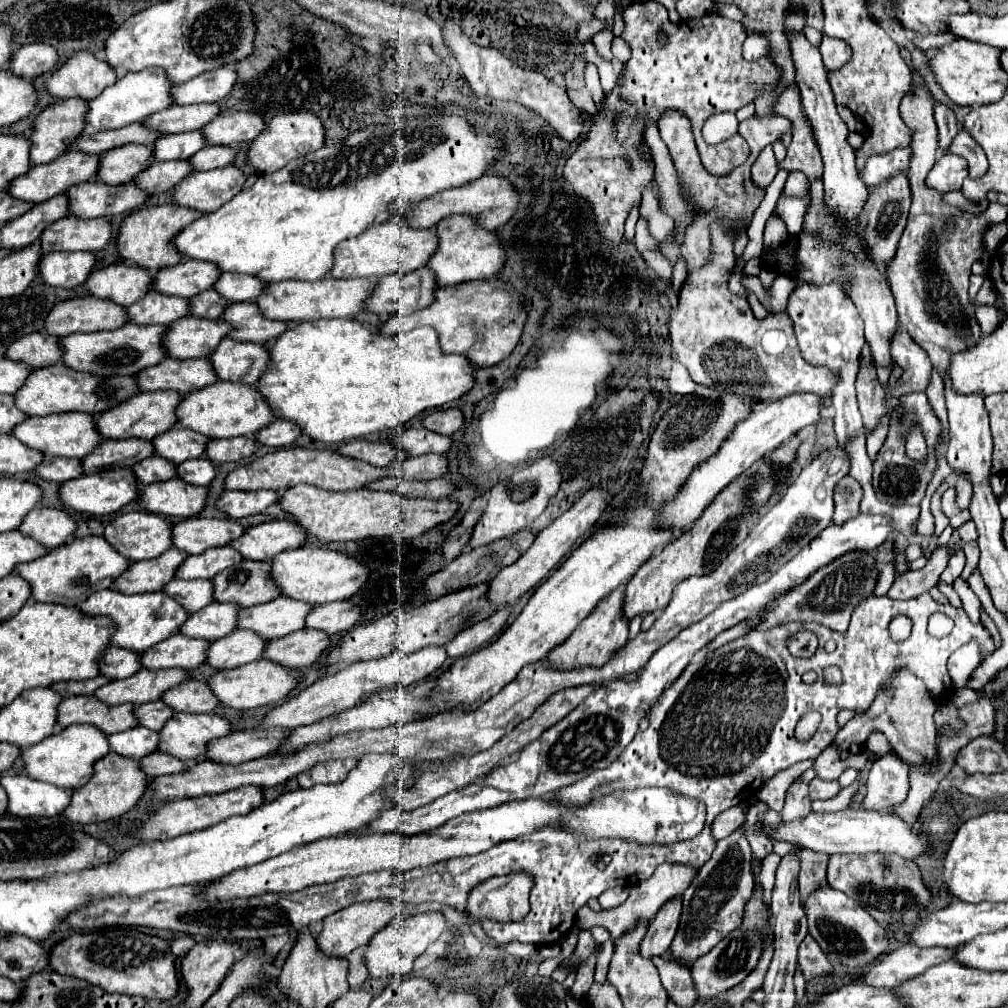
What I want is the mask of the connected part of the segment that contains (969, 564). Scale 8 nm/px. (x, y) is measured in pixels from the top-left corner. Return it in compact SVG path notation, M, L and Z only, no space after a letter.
M973 541L971 543L967 543L963 550L966 555L966 563L963 572L961 573L961 578L967 581L968 577L977 567L980 552L977 543L973 543Z

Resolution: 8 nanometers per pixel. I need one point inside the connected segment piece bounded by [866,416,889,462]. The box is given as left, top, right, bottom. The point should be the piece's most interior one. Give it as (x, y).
(874, 440)

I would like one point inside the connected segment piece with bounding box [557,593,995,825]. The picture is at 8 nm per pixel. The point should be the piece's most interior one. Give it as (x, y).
(726, 725)

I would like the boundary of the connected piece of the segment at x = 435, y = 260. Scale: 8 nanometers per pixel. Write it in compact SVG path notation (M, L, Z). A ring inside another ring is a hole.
M451 215L435 225L439 235L439 249L429 259L427 267L435 271L439 285L457 285L471 279L487 279L497 275L505 261L507 253L501 245L501 237L497 231L483 229L473 215Z

